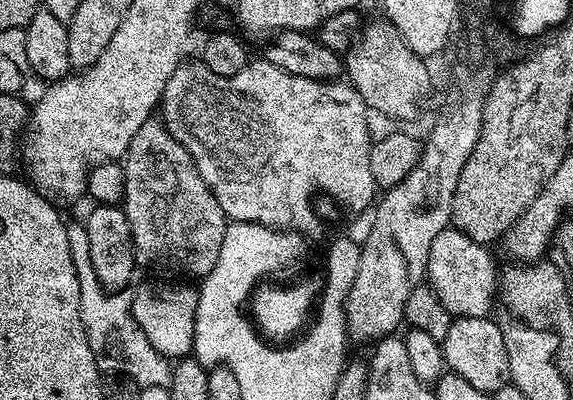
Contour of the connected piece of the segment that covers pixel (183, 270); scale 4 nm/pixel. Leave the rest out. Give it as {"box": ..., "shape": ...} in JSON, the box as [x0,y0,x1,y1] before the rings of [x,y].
{"box":[123,116,227,280],"shape":[[[154,116],[145,121],[143,128],[139,128],[139,132],[135,132],[135,136],[131,136],[131,144],[125,153],[123,165],[125,167],[125,200],[123,209],[127,216],[127,224],[131,228],[133,255],[137,258],[138,267],[140,267],[142,271],[144,269],[150,270],[150,272],[153,273],[150,275],[164,276],[169,280],[204,279],[205,275],[211,272],[211,268],[215,268],[215,260],[219,260],[219,248],[223,248],[223,236],[225,235],[227,219],[223,208],[219,208],[215,196],[209,191],[209,185],[205,183],[201,173],[197,171],[195,160],[187,152],[187,148],[183,148],[183,144],[179,144],[179,140],[175,140],[175,136],[171,136],[171,132],[165,127],[164,121],[162,121],[160,117]]]}

